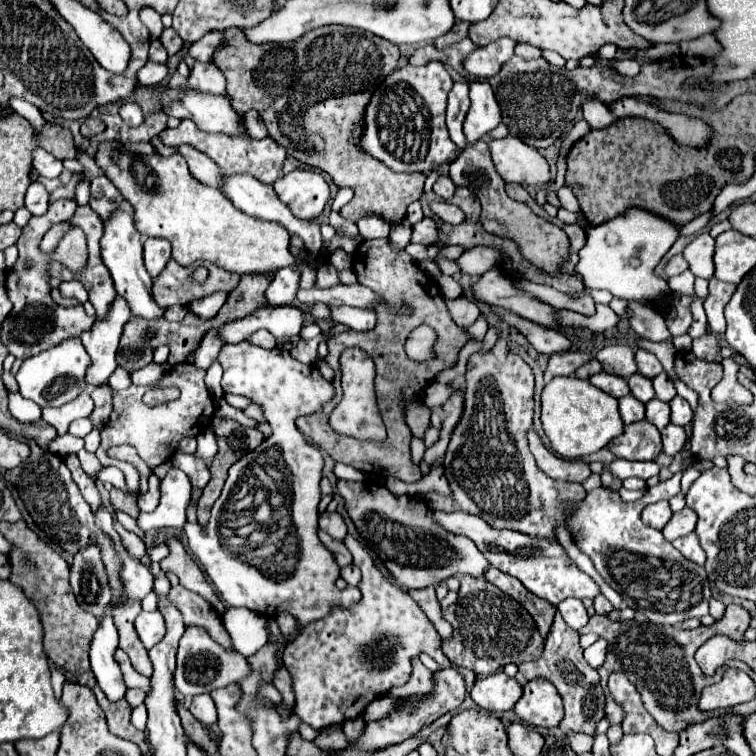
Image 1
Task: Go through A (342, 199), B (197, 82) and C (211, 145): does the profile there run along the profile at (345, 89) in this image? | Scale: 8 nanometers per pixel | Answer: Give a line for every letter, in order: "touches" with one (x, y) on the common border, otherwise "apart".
A: touches (350, 199)
B: touches (223, 75)
C: touches (278, 144)

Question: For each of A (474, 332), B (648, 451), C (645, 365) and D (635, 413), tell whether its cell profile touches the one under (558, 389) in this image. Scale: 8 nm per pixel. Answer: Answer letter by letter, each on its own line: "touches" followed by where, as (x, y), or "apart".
A: apart
B: touches (617, 436)
C: apart
D: touches (619, 412)

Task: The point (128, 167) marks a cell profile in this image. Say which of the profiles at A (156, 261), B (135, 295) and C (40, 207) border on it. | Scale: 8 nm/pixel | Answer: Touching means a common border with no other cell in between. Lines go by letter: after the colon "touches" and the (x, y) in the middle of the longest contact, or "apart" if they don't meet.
A: touches (165, 239)
B: touches (136, 227)
C: apart

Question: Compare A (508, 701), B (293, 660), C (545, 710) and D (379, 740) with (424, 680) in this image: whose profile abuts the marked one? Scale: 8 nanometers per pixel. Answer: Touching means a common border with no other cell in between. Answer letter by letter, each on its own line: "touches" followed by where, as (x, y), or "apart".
A: apart
B: touches (410, 671)
C: apart
D: touches (434, 683)

